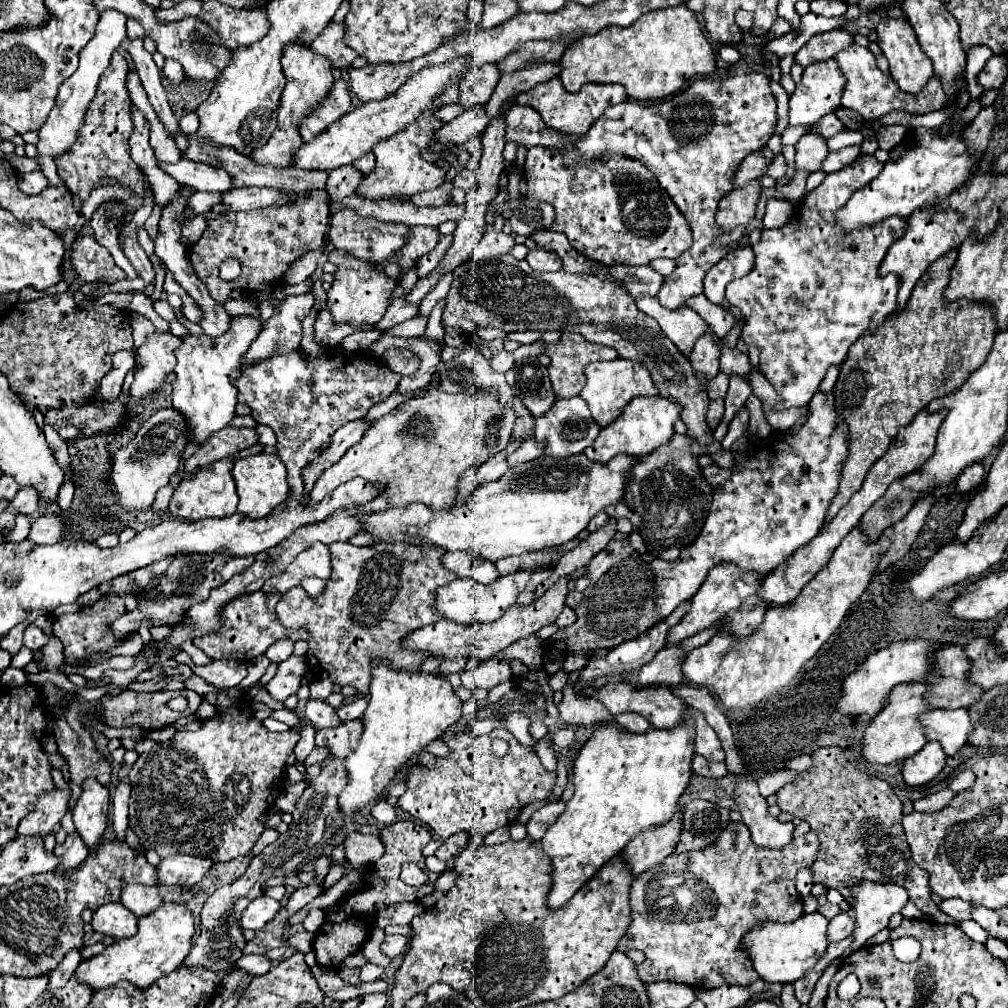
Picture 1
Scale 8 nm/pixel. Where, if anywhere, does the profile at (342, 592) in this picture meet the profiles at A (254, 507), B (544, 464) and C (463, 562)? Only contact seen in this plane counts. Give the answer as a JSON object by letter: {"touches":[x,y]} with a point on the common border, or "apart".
{"A":"apart","B":{"touches":[414,544]},"C":{"touches":[445,567]}}

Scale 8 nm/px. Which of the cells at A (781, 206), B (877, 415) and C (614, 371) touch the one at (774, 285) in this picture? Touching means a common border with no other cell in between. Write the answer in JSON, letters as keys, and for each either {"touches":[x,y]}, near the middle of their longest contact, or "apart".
{"A":{"touches":[783,223]},"B":{"touches":[863,334]},"C":"apart"}

